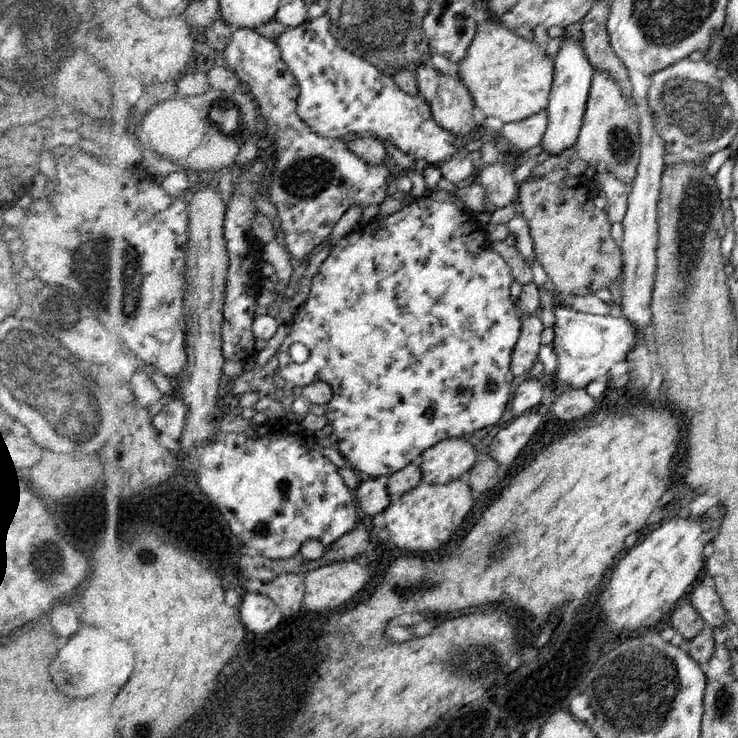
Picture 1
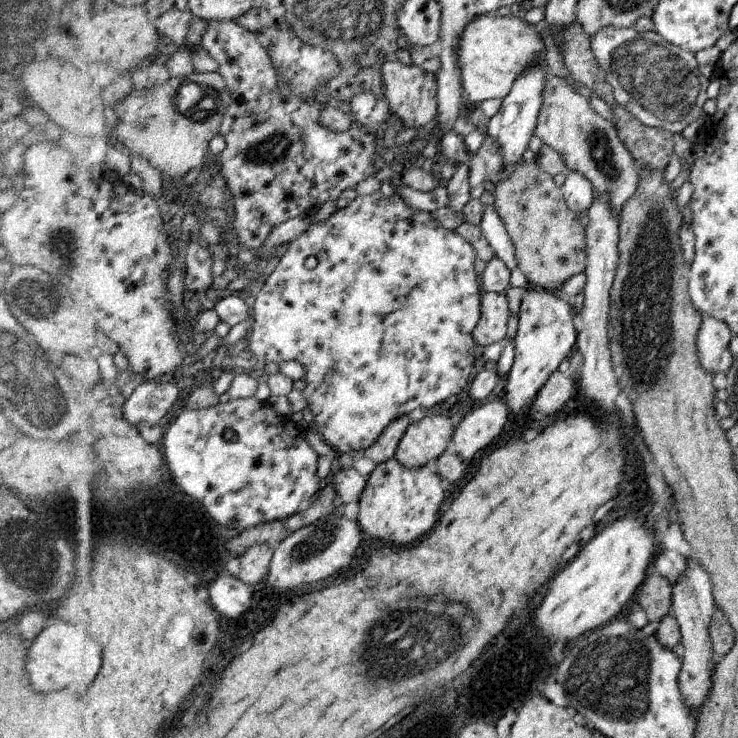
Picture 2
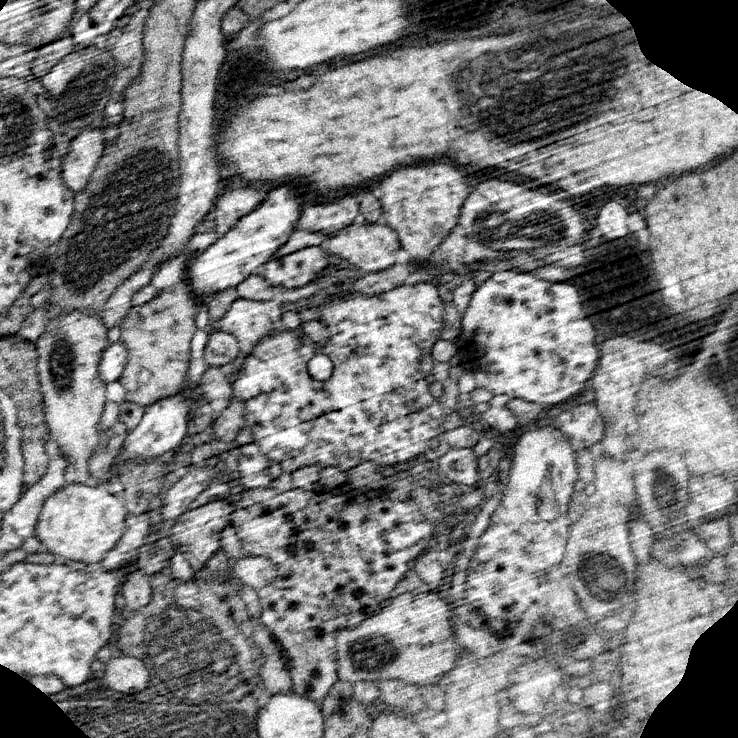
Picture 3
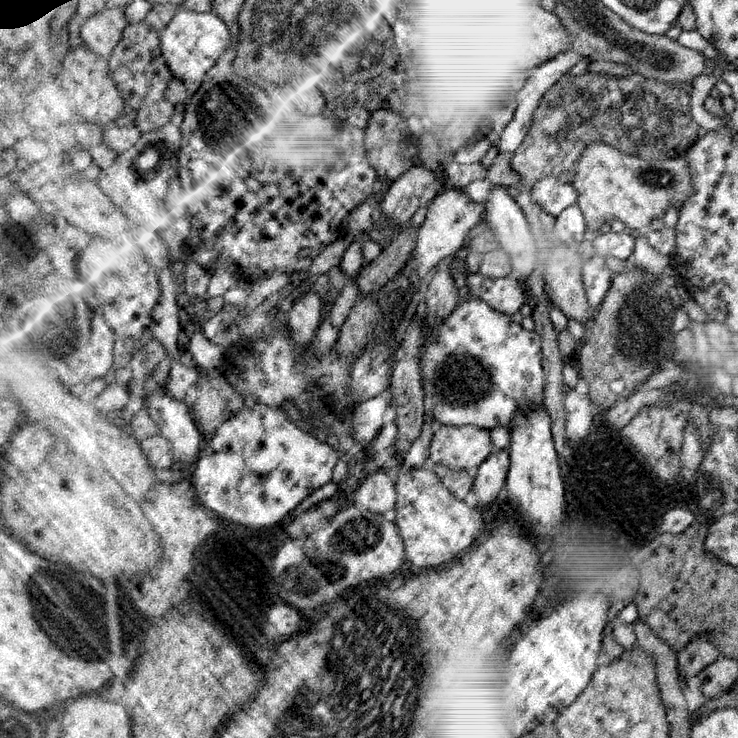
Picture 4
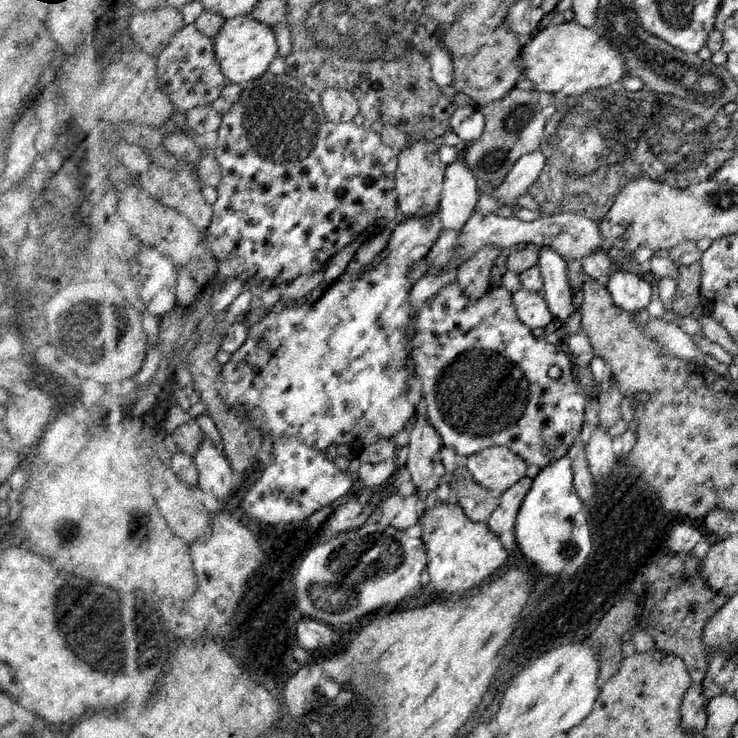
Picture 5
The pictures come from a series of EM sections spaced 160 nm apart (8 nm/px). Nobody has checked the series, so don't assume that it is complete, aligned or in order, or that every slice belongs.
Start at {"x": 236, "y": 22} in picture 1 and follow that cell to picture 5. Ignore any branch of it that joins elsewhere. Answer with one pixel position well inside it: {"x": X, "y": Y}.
{"x": 246, "y": 47}

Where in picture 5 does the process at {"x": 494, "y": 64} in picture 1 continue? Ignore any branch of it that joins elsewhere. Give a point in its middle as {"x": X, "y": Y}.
{"x": 567, "y": 59}

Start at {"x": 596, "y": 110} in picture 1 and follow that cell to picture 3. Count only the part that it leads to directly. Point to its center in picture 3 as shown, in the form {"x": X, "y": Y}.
{"x": 69, "y": 349}

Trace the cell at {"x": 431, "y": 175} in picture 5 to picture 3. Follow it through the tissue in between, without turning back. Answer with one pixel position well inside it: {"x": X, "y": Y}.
{"x": 196, "y": 532}

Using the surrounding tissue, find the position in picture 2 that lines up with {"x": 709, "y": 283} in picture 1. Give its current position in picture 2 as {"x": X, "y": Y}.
{"x": 677, "y": 255}

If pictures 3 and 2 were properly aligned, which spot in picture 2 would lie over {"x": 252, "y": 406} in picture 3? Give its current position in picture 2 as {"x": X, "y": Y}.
{"x": 433, "y": 248}

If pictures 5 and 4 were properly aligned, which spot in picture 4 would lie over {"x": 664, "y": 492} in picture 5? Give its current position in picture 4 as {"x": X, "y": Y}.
{"x": 645, "y": 473}

